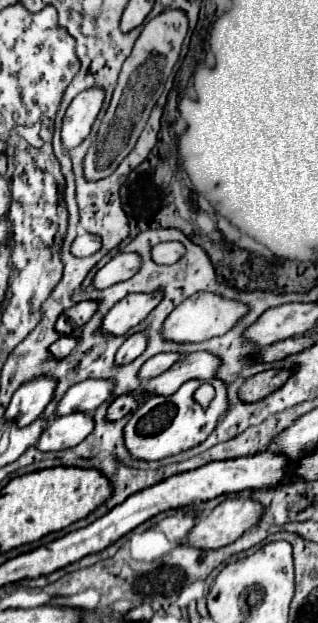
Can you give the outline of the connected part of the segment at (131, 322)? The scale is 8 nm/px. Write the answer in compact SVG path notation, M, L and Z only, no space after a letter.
M128 294L124 300L116 302L110 312L104 316L100 334L110 336L124 336L130 328L134 328L138 322L142 322L162 300L162 294Z

